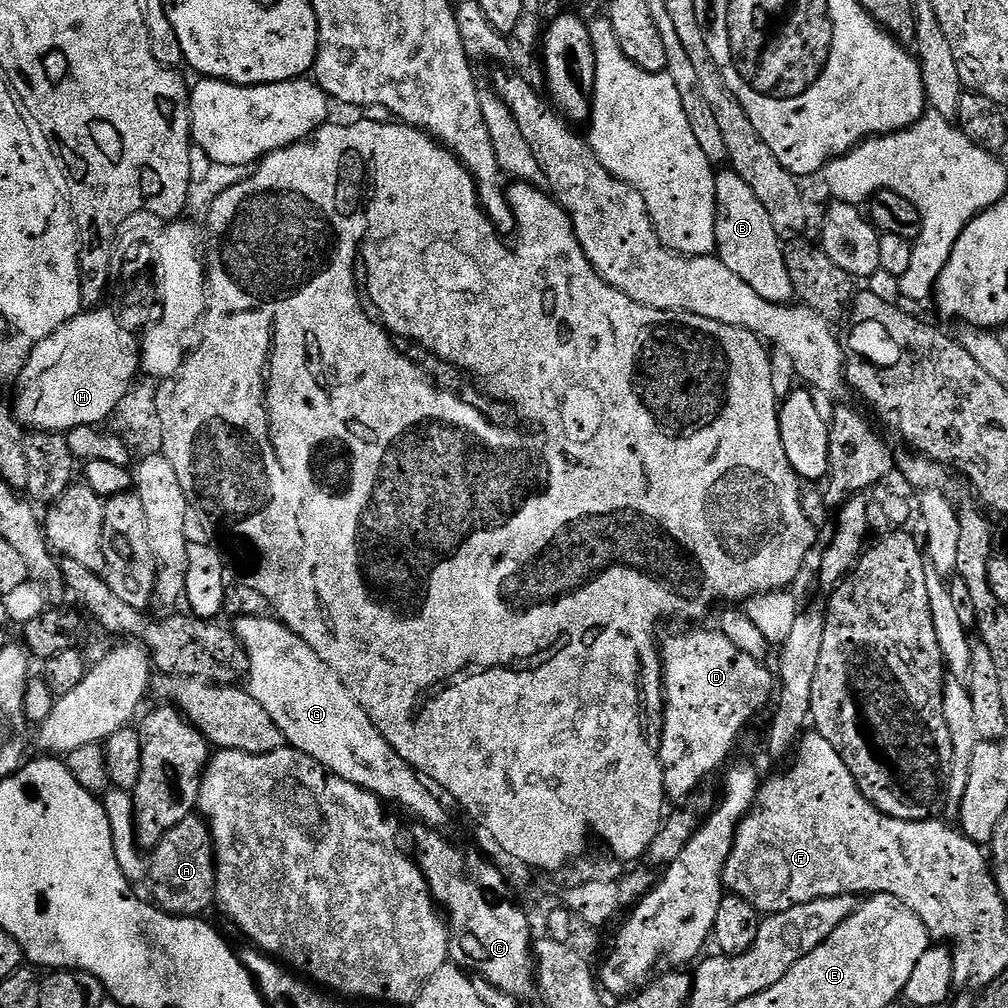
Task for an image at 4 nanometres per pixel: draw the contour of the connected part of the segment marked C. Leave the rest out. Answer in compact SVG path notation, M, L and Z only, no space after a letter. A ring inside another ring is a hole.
M420 830L416 836L414 860L419 865L433 901L439 905L446 917L446 928L450 933L448 960L461 970L474 972L472 974L492 983L494 987L501 988L510 996L523 998L522 996L528 996L531 992L533 995L534 960L530 949L533 936L531 930L528 929L527 914L512 901L514 896L508 882L490 859L485 858L476 850L467 856L458 845L451 844L440 836L443 835L436 830Z

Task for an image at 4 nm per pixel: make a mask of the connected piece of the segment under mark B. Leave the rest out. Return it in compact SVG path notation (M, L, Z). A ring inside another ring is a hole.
M731 170L717 171L714 176L714 195L716 198L716 251L715 255L726 266L726 270L742 278L758 298L764 298L766 302L775 304L787 304L793 299L794 293L790 274L784 265L784 251L782 243L776 235L778 230L773 225L763 206L754 198L754 192Z

